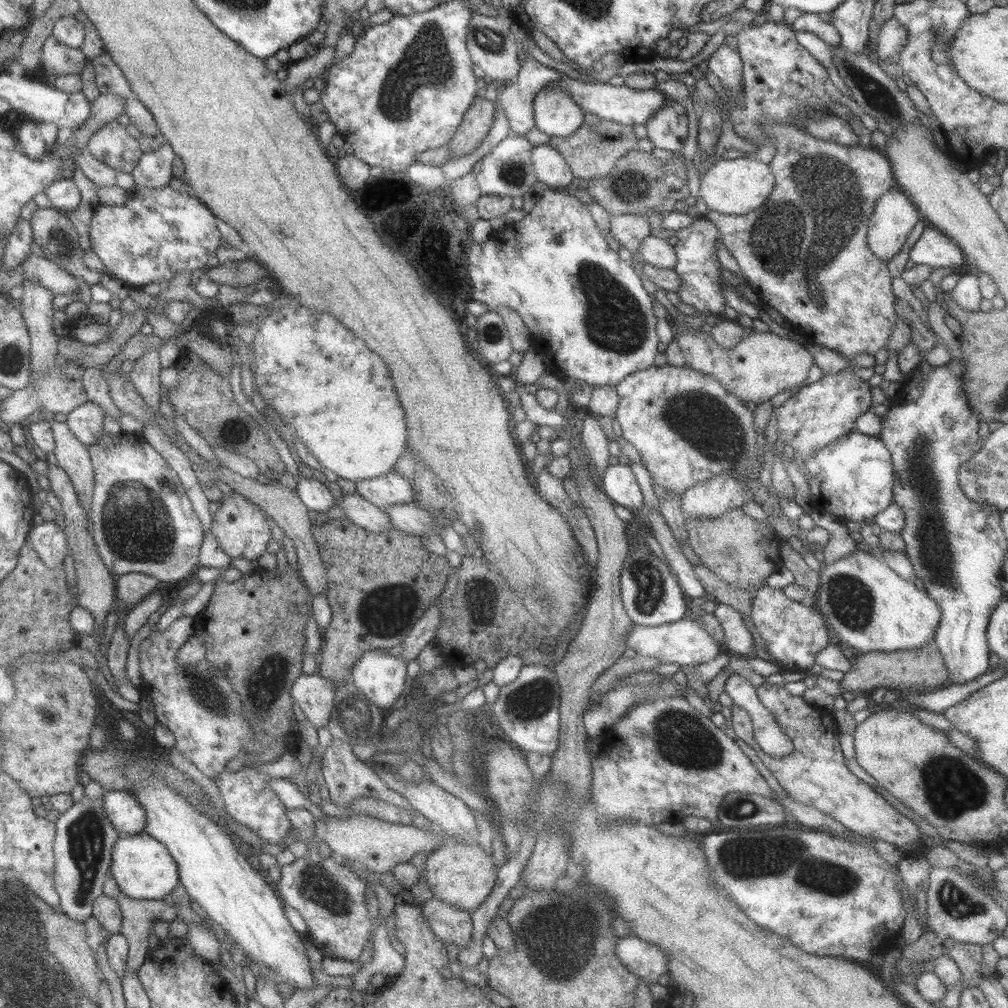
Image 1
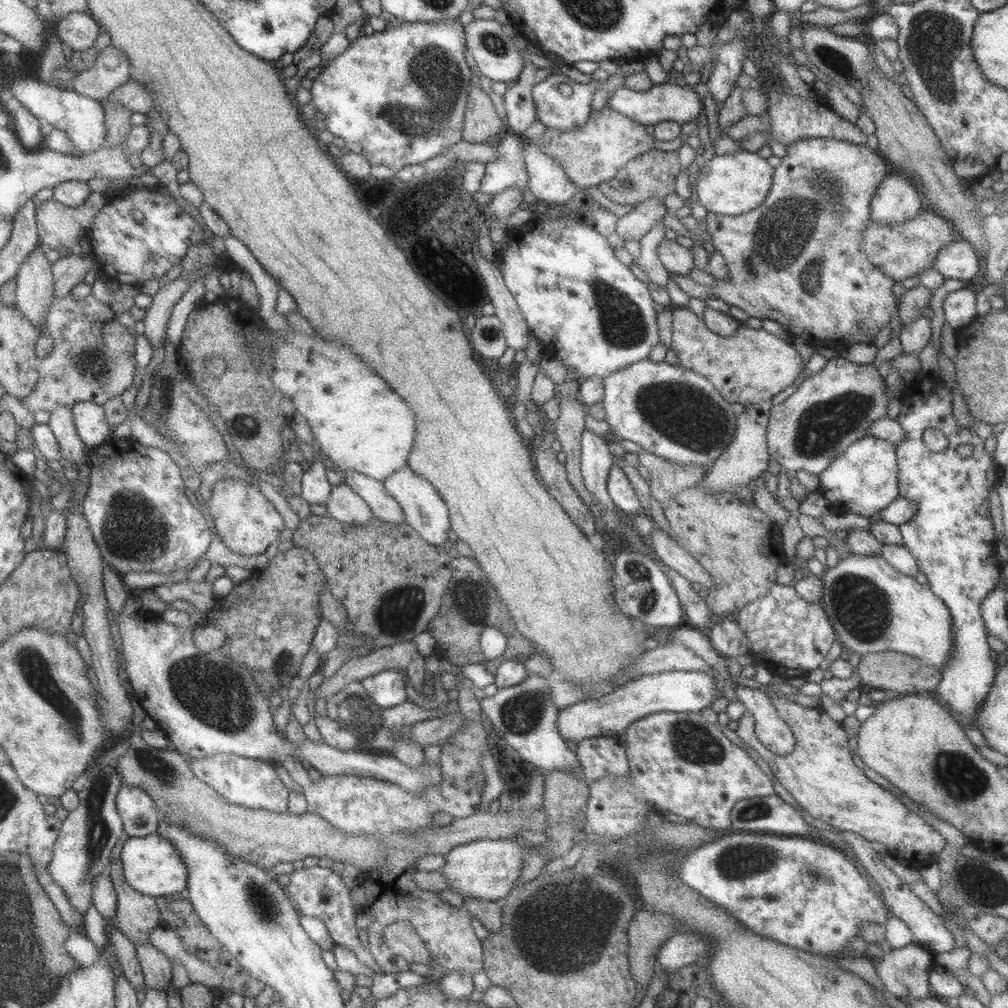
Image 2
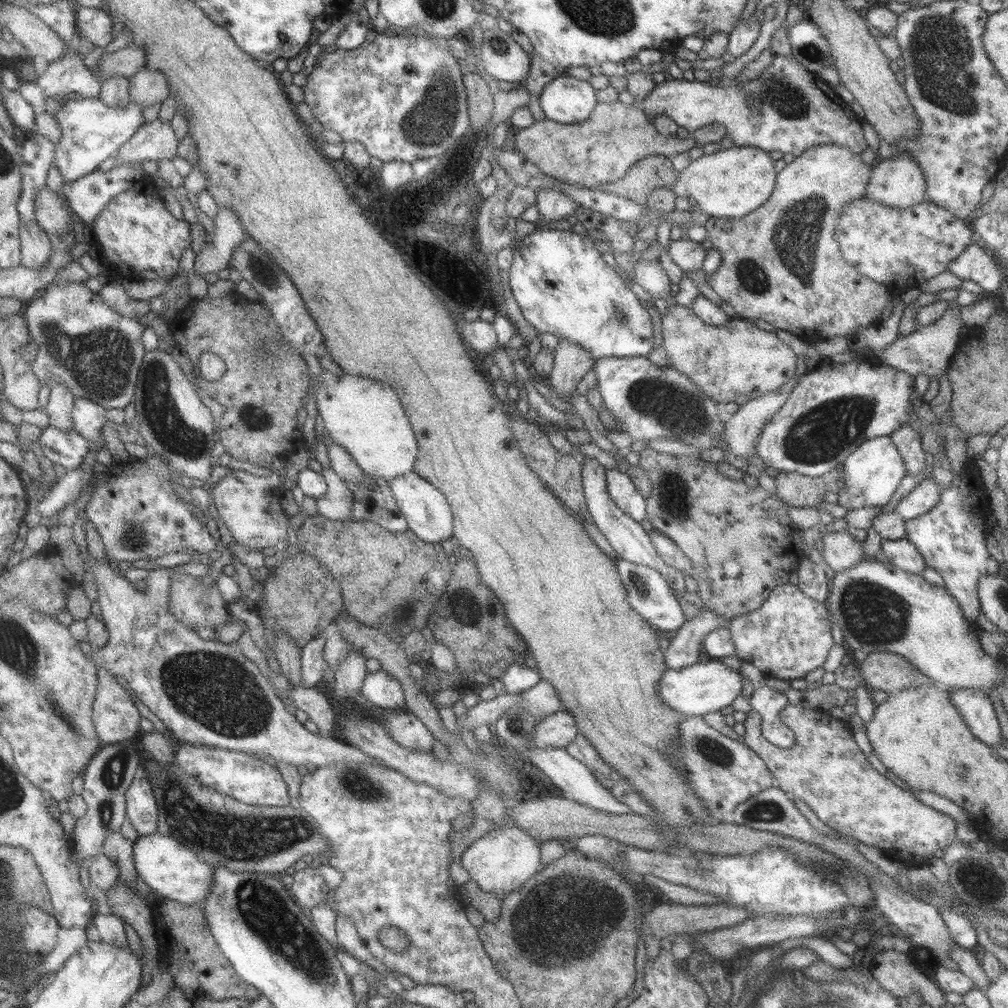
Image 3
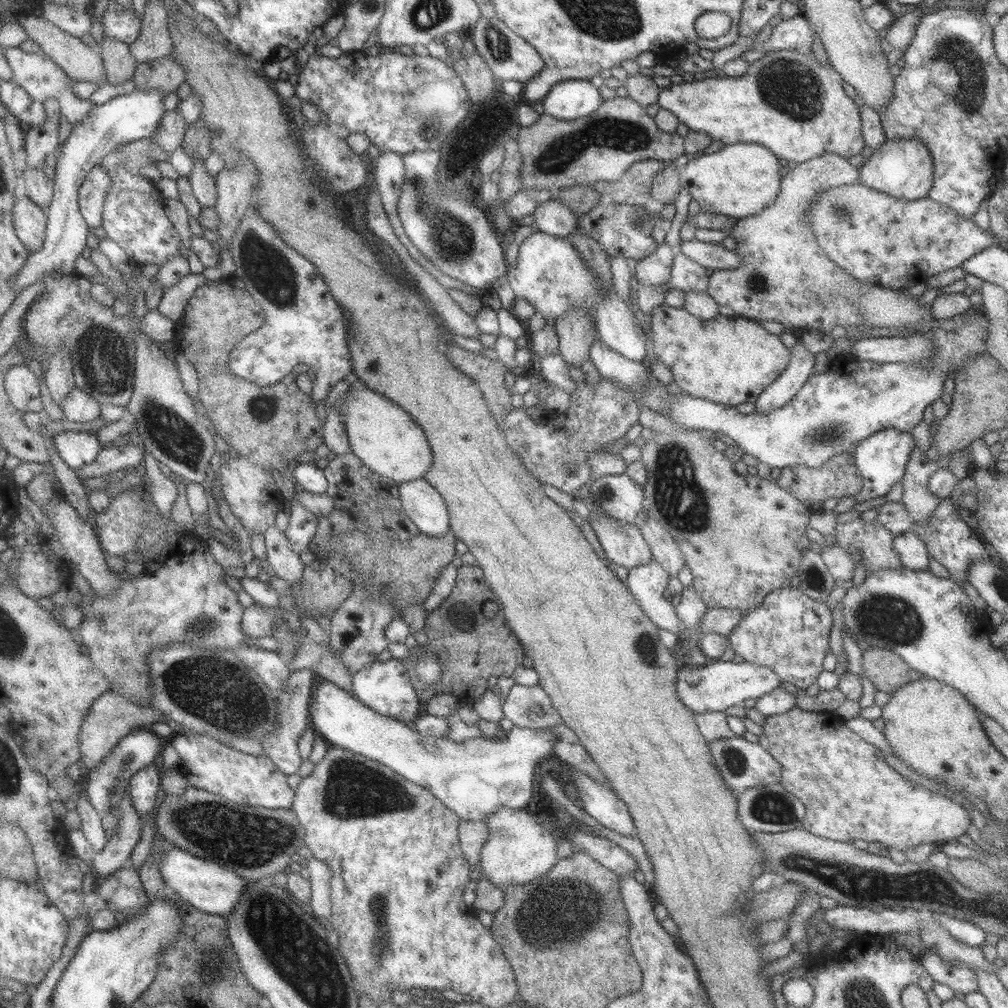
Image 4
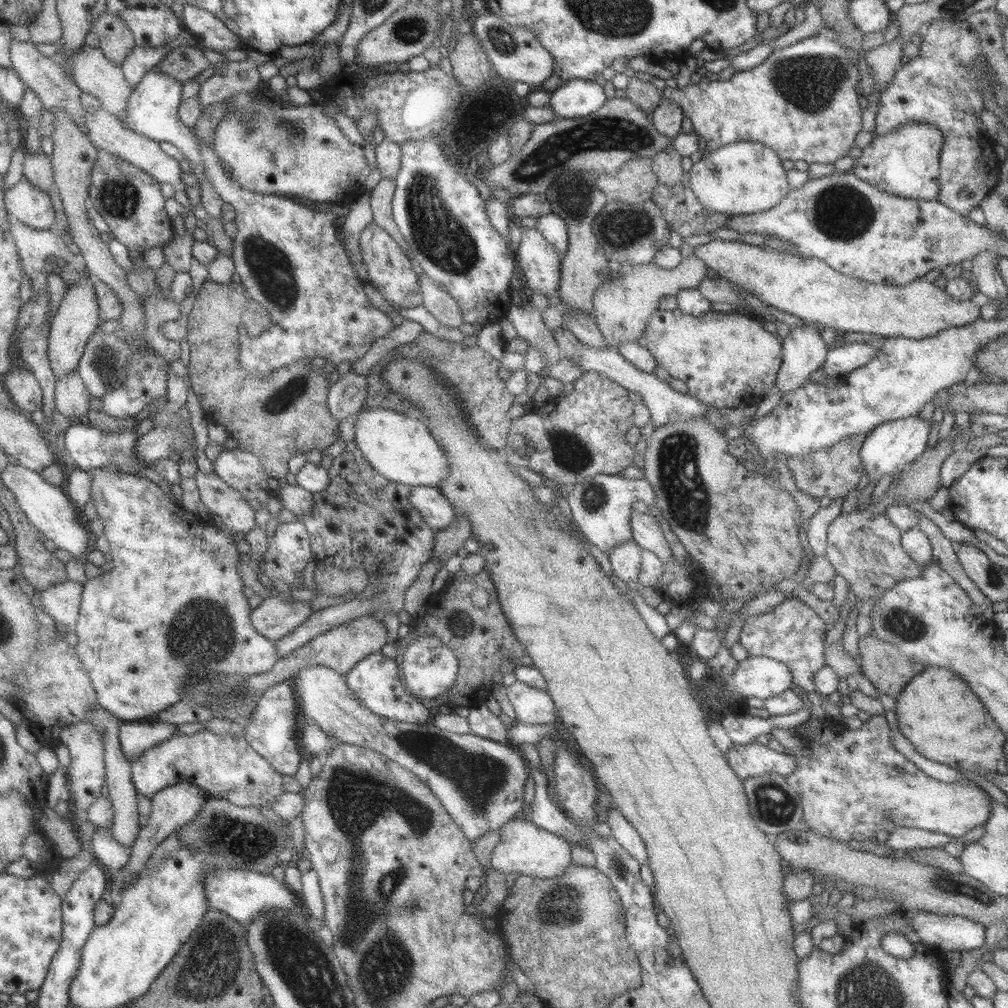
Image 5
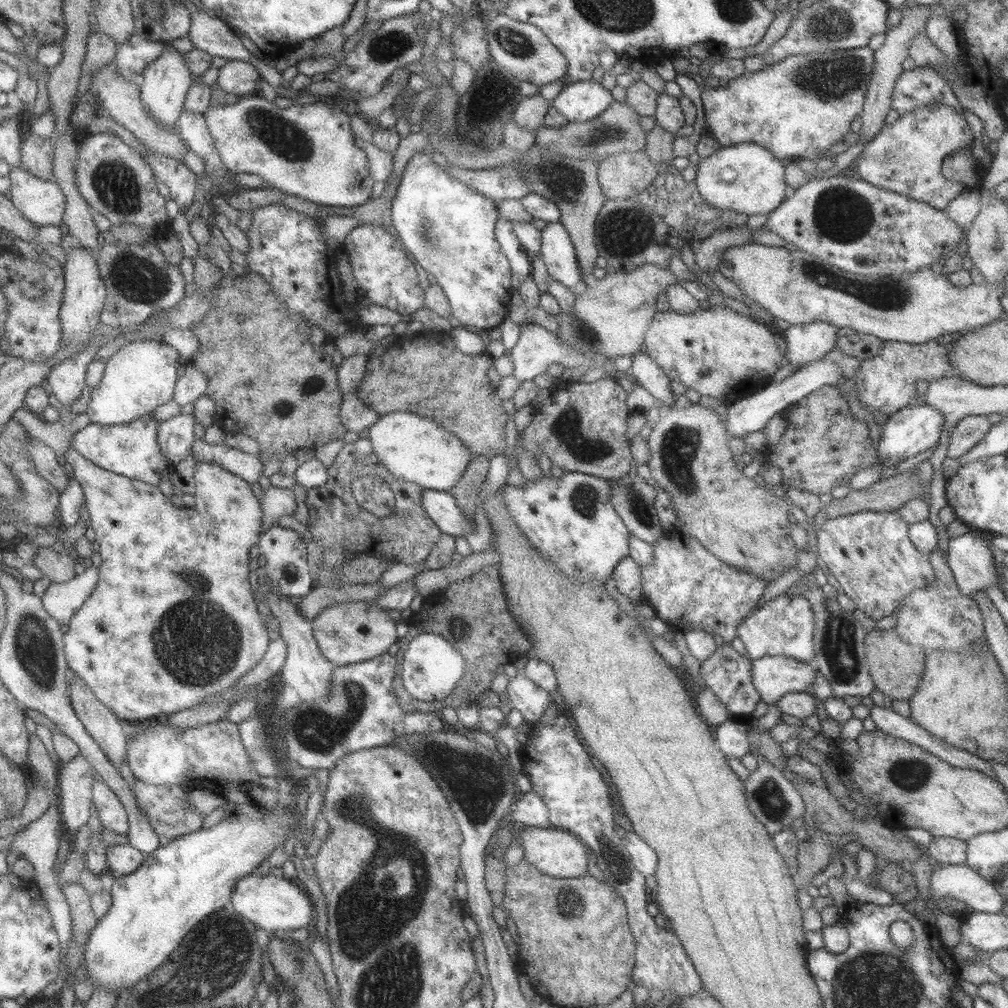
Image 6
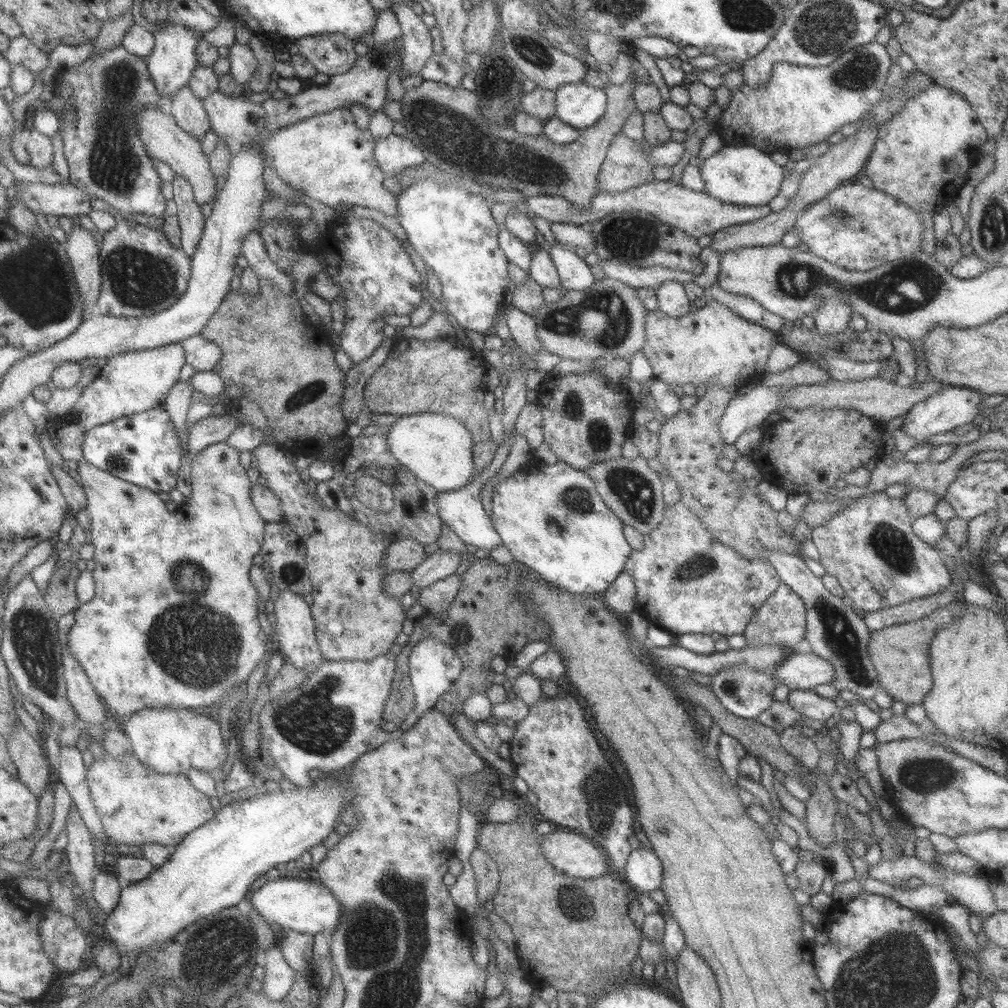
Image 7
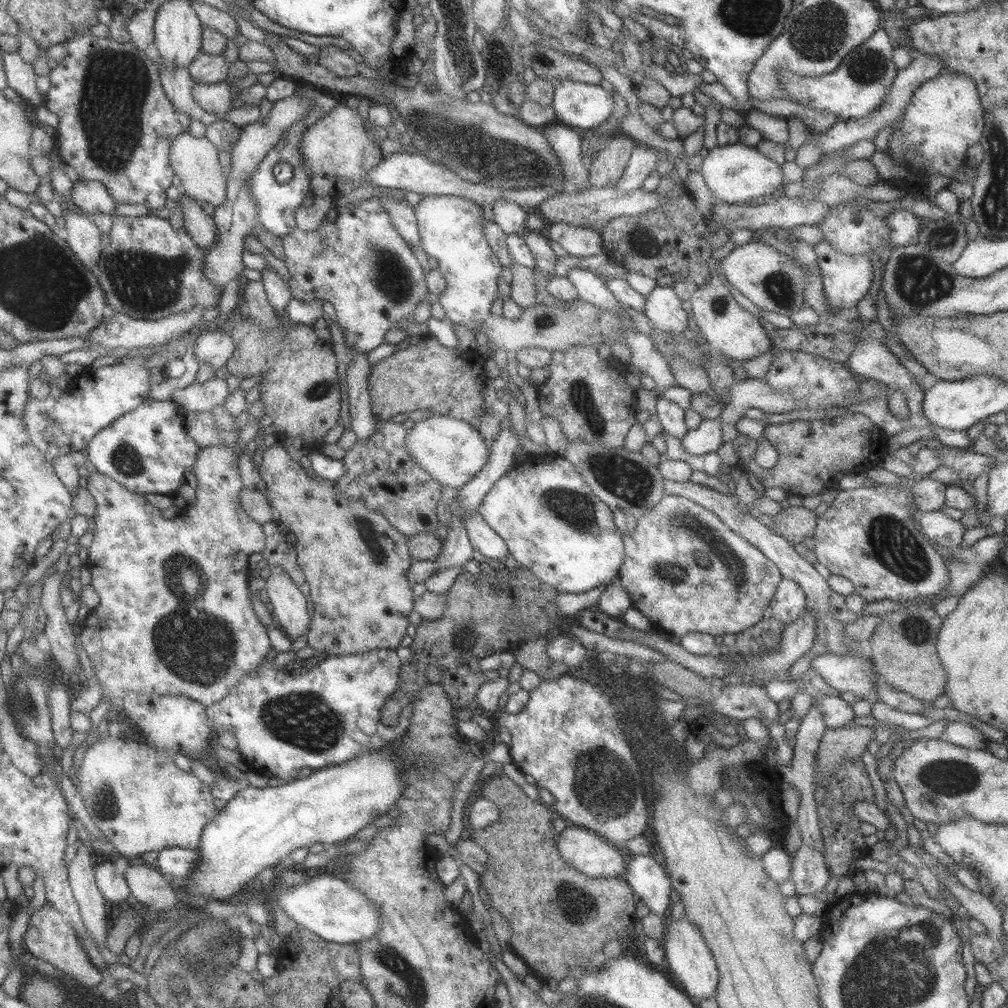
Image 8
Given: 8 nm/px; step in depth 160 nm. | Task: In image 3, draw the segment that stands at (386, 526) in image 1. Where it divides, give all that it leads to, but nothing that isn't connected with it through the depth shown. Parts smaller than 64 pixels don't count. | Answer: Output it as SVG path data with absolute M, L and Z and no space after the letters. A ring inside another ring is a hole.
M331 469L327 470L327 490L325 495L315 499L317 513L329 520L348 520L353 507L353 496L347 490L344 480L337 477Z

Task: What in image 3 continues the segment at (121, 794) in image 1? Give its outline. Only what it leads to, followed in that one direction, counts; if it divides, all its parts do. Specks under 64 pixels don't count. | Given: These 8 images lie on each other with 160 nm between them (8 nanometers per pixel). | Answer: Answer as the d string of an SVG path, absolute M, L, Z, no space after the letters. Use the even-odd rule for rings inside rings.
M136 776L124 794L124 809L139 836L157 832L158 808L151 786L144 777Z

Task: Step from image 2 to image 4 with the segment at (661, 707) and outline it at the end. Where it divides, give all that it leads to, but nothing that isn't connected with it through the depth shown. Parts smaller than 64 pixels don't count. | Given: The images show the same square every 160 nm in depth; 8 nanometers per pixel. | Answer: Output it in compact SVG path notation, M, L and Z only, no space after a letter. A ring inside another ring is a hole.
M715 659L711 664L693 666L679 664L676 674L675 690L681 704L691 713L722 712L731 706L738 706L746 698L757 698L763 693L778 687L781 680L765 666L749 664L748 662L735 663ZM317 679L312 689L311 704L309 704L309 720L317 734L328 745L341 747L369 760L376 760L401 775L405 780L418 784L431 791L449 810L452 810L460 820L485 820L499 807L524 808L531 798L531 772L536 765L545 763L553 753L554 736L551 729L519 728L517 726L494 738L468 738L455 742L444 737L421 736L410 724L402 723L394 718L382 716L371 708L364 706L358 699L352 698L343 689L329 680Z

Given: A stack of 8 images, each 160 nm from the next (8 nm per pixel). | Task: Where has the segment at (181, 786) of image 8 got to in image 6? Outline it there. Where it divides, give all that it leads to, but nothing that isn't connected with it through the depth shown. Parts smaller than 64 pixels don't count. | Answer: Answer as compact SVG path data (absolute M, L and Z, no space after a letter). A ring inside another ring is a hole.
M134 778L133 785L128 785L136 796L136 804L139 805L140 811L146 816L153 830L161 838L161 843L169 842L176 836L181 836L190 832L195 832L201 828L203 822L202 814L195 812L186 802L186 792L181 786L153 786L145 784ZM94 781L91 787L92 804L101 827L115 832L118 836L126 834L128 822L124 806L104 781Z

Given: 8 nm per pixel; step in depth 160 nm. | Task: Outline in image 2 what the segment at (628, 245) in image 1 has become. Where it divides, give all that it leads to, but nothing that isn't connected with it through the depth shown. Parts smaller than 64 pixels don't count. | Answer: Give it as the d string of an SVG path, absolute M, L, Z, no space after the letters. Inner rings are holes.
M655 197L645 199L635 205L632 211L625 211L624 215L617 219L615 233L624 241L637 241L652 228L663 215L669 212L663 202L655 200Z

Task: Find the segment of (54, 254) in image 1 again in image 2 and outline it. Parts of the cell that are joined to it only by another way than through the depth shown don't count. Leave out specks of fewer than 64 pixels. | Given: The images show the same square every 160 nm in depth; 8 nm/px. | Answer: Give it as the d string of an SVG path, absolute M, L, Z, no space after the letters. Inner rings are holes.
M92 191L89 193L89 196L86 196L84 203L81 206L78 206L77 208L65 206L64 204L57 202L53 198L50 200L41 201L35 209L38 244L41 245L43 248L48 247L52 248L53 250L56 250L57 252L60 252L59 258L61 257L61 252L62 254L65 254L65 256L69 255L70 253L76 252L79 248L79 246L77 245L77 239L81 238L83 232L87 231L87 229L90 227L90 224L92 223L93 217L96 215L96 212L100 208L103 208L103 205L105 203L106 197L103 195L103 193L97 193Z

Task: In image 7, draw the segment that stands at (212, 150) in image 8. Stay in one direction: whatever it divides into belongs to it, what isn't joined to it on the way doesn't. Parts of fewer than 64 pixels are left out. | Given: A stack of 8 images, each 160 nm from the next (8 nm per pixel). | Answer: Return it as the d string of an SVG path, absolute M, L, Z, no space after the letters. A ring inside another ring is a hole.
M147 107L135 116L139 140L145 152L152 158L169 165L175 175L181 175L192 186L194 201L201 205L212 200L215 190L215 176L211 172L208 159L201 151L199 141L191 138L179 128L170 114L165 114L157 107Z

